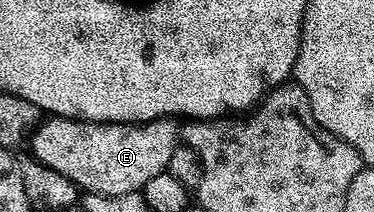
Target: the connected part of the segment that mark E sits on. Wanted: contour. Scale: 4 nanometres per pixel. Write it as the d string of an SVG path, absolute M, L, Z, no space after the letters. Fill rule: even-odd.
M45 117L33 128L28 143L36 162L55 169L55 173L63 173L82 192L131 195L140 192L151 177L168 171L171 153L179 146L179 127L173 119L156 119L150 123L89 123L86 119Z

